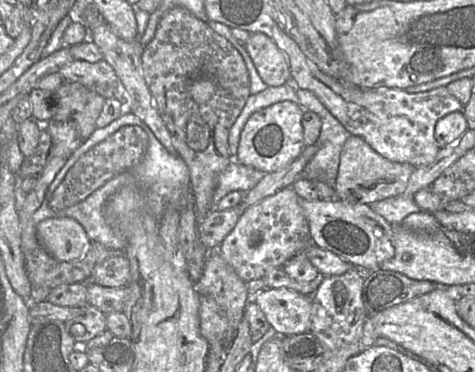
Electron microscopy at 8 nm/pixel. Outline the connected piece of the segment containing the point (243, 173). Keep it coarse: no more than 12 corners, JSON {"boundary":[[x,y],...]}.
{"boundary":[[232,159],[219,175],[213,209],[232,191],[247,193],[265,173]]}

